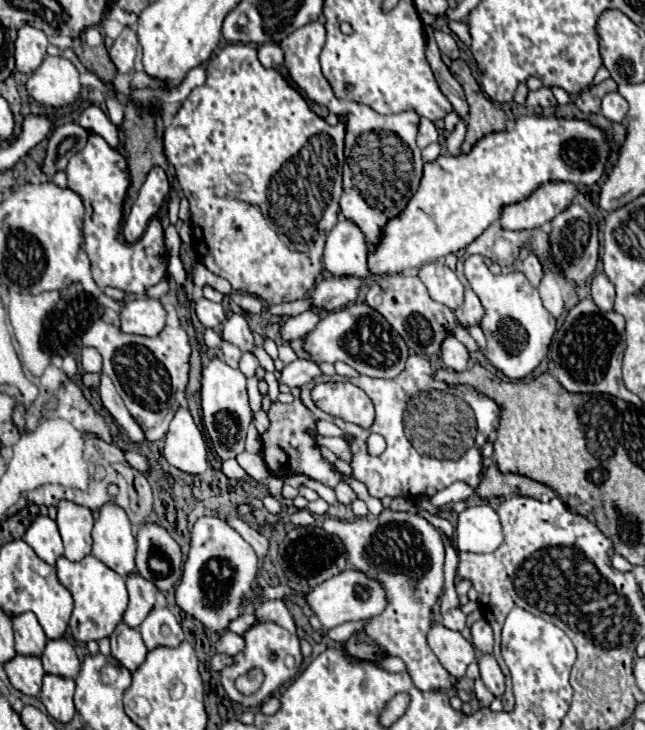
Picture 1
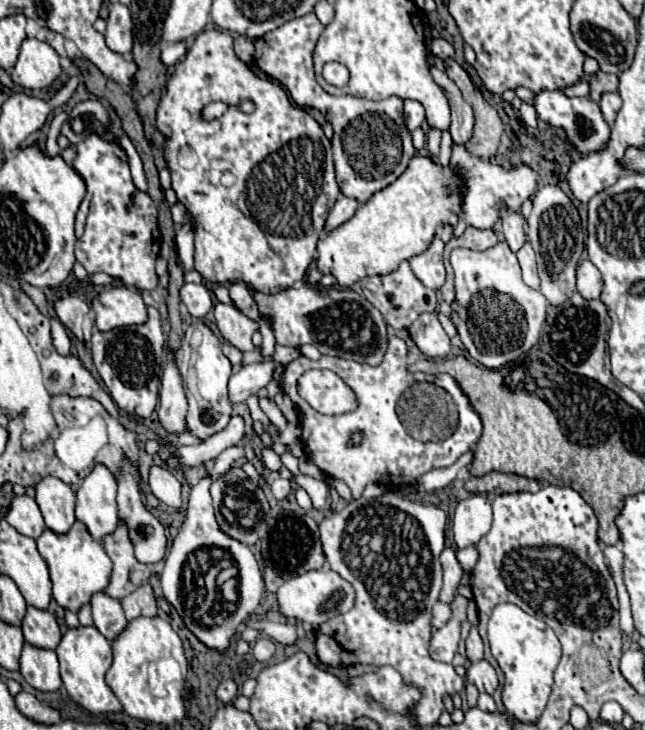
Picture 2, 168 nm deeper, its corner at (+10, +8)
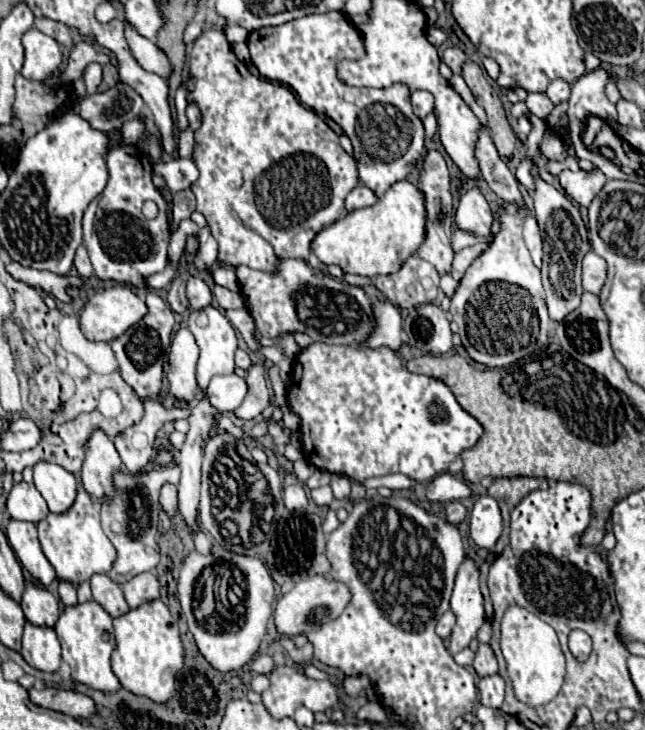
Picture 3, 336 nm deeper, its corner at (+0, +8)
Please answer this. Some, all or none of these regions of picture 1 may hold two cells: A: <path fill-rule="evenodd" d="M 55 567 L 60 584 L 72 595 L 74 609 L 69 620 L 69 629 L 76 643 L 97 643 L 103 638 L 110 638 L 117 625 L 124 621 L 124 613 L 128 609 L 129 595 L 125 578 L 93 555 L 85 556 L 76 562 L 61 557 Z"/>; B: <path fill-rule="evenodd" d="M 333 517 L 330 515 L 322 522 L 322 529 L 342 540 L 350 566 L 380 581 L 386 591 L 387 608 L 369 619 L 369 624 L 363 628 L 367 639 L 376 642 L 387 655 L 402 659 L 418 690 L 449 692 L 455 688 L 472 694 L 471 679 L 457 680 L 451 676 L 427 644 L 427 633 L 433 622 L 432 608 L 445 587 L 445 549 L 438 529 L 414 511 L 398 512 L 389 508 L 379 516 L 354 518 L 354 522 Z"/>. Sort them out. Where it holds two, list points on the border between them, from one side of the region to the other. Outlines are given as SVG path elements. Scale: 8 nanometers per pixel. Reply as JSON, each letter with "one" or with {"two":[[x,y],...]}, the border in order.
{"A":"one","B":"one"}

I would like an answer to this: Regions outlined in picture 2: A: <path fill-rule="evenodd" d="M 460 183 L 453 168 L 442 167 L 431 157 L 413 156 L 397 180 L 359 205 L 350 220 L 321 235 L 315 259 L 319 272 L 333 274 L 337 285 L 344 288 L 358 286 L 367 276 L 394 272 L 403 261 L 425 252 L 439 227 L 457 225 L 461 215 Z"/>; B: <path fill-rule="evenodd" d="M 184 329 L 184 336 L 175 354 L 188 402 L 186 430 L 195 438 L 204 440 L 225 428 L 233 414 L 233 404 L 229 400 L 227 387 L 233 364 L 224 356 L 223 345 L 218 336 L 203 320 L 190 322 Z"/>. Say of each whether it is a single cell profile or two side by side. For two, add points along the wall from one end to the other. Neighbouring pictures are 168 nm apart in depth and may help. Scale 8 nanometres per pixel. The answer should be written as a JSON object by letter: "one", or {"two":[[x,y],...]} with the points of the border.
{"A":"one","B":"one"}

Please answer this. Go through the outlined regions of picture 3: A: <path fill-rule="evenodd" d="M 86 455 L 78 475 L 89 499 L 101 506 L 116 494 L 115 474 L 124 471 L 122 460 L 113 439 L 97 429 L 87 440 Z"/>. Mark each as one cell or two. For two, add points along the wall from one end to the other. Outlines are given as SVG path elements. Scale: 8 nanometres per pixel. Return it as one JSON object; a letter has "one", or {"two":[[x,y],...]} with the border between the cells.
{"A":"one"}

